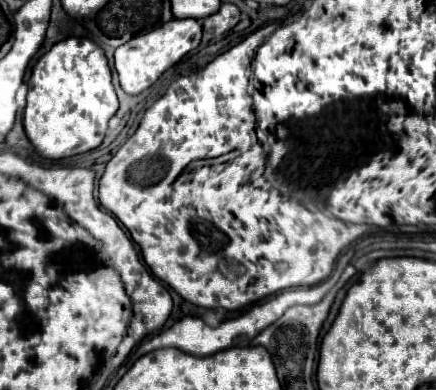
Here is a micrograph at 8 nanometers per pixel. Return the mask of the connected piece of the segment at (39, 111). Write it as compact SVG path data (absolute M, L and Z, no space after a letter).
M85 37L55 43L33 67L29 79L23 127L35 149L49 159L73 157L101 145L119 101L103 49Z

